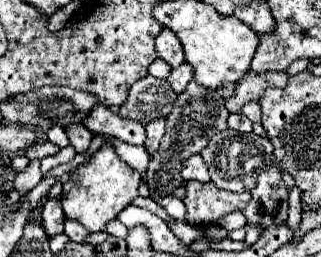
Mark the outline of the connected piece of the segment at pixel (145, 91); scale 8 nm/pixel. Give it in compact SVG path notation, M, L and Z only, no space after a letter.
M147 75L129 89L127 101L121 105L121 115L147 123L149 119L169 115L175 105L177 93L169 87L167 79Z

